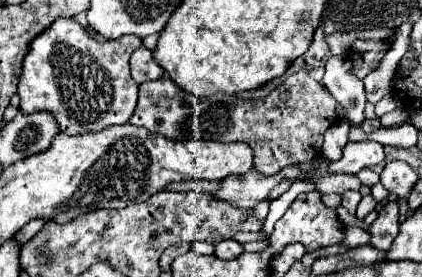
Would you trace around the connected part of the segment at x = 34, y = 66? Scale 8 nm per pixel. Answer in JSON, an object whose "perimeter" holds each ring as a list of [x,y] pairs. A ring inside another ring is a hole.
{"perimeter":[[[57,18],[49,30],[43,30],[29,44],[29,52],[25,54],[21,78],[19,78],[19,96],[21,110],[25,114],[33,114],[37,110],[51,112],[65,134],[83,134],[101,130],[111,124],[125,124],[133,116],[137,106],[137,82],[133,82],[129,74],[129,56],[141,46],[141,38],[125,36],[121,40],[103,40],[97,42],[85,36],[85,30],[73,18]]]}

